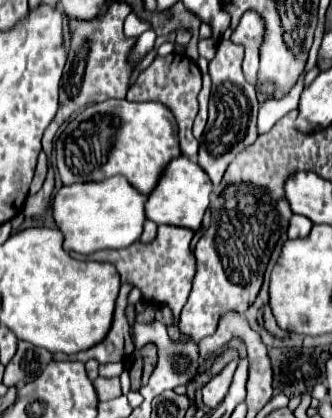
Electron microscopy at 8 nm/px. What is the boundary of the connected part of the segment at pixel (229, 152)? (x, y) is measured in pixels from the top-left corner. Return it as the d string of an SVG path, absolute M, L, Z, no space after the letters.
M219 40L217 54L209 62L209 74L213 80L211 100L209 100L209 122L199 146L199 166L209 174L213 184L219 184L231 160L243 152L251 142L257 140L257 110L259 102L255 98L255 88L247 84L241 72L243 46L231 40Z

